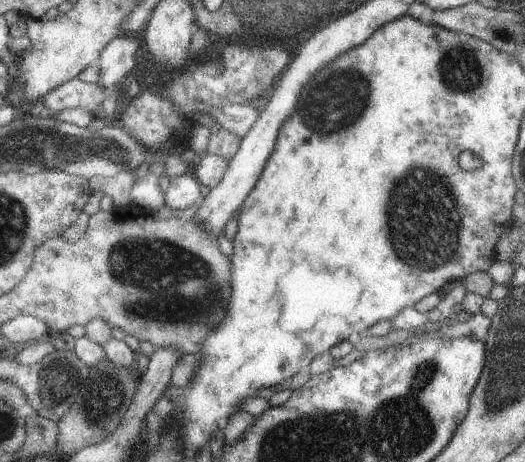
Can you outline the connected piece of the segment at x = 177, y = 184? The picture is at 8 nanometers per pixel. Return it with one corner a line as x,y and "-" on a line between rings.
191,171
168,176
169,187
164,191
164,205
173,209
184,209
203,198
204,189

